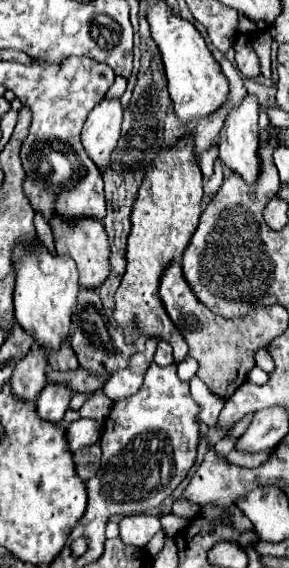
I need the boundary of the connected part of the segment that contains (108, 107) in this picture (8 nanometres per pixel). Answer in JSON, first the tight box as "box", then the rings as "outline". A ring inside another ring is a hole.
{"box":[82,97,122,167],"outline":[[[102,97],[102,101],[88,115],[82,129],[82,145],[90,159],[98,167],[106,167],[112,149],[118,143],[122,125],[122,107],[120,99]]]}

